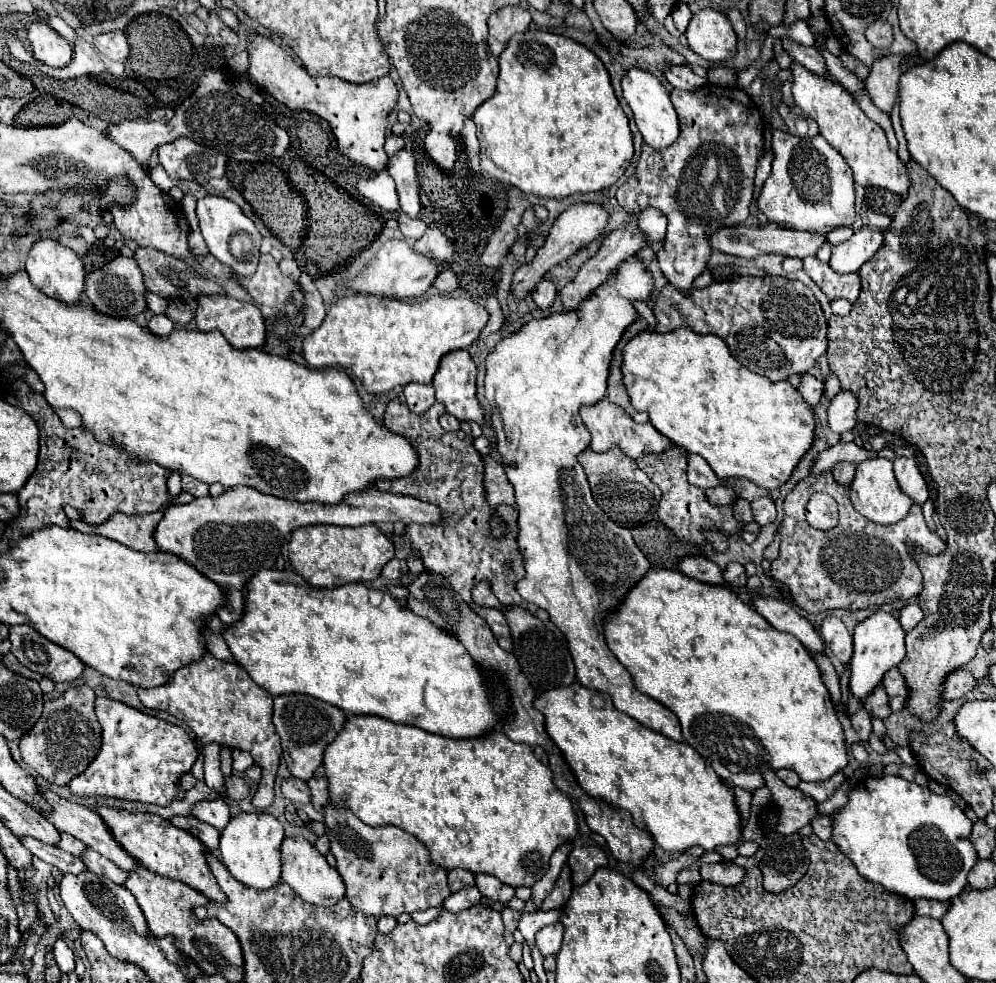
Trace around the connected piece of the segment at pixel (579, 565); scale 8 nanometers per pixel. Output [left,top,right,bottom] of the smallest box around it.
[484,257,682,743]

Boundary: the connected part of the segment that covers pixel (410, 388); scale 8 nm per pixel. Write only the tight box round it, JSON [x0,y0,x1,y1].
[404,383,434,413]

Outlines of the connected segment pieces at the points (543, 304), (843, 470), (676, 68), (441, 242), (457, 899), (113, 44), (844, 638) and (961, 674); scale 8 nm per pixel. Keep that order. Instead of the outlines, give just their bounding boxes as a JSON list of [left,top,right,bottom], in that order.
[[532,279,558,309],[832,463,856,487],[664,65,706,91],[414,227,454,263],[444,886,478,913],[94,31,130,61],[820,617,852,665],[944,669,974,701]]

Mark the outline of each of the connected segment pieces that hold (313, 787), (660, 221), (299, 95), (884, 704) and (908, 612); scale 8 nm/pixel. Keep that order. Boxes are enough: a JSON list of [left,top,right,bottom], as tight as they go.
[[308,777,328,815],[638,209,666,245],[248,35,398,171],[864,687,890,719],[900,603,922,631]]

